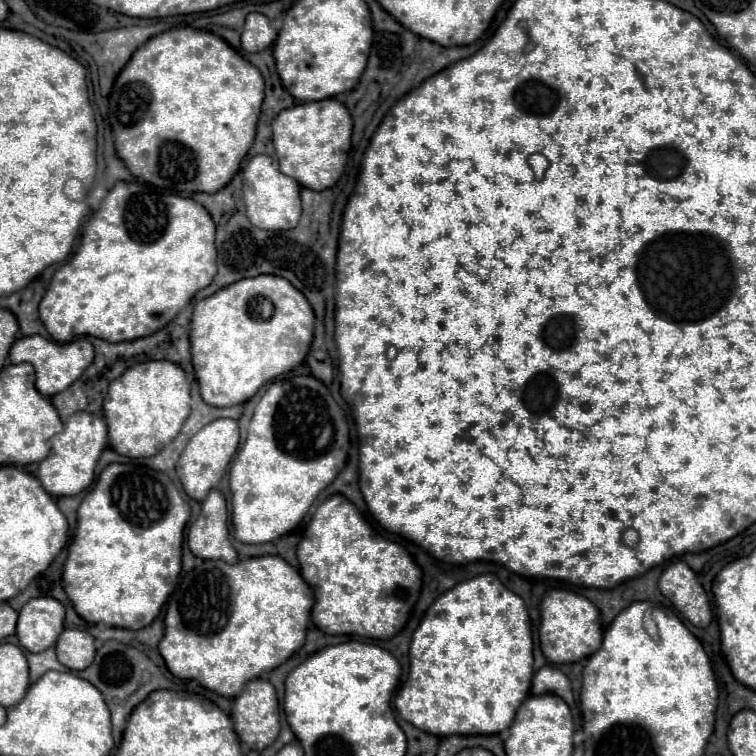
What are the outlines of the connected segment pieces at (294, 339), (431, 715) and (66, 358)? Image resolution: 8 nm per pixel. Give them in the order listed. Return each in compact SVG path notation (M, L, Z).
M279 275L241 279L197 301L189 339L203 401L213 407L245 403L265 383L295 369L309 351L313 319L305 295Z
M493 573L463 581L425 613L409 647L409 679L395 695L397 713L435 737L495 735L511 727L533 679L533 639L525 603Z
M41 335L19 337L9 351L11 363L25 361L25 363L31 363L35 367L35 373L37 373L35 387L45 397L53 397L55 393L65 391L73 381L77 381L81 377L81 373L91 365L93 357L95 357L93 345L87 339L75 339L71 343L57 343L57 341L49 341Z

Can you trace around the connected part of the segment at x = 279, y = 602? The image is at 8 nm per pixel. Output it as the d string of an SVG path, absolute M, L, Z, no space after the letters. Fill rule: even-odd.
M277 555L241 559L235 565L225 561L197 561L191 571L179 577L177 587L169 597L165 635L159 643L159 653L175 677L195 679L223 697L237 697L249 679L273 671L305 643L311 607L311 585L305 583L295 567Z

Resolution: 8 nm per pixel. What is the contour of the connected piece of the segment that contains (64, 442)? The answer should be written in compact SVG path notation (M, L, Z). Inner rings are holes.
M79 411L69 417L65 429L51 439L53 447L47 459L39 463L39 481L53 497L77 495L95 481L95 465L107 447L107 425L101 415Z

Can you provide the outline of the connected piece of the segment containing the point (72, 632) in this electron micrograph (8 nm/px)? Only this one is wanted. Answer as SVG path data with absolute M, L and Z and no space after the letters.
M65 628L65 631L57 639L57 657L59 661L73 669L83 671L93 663L95 657L95 639L78 628Z

